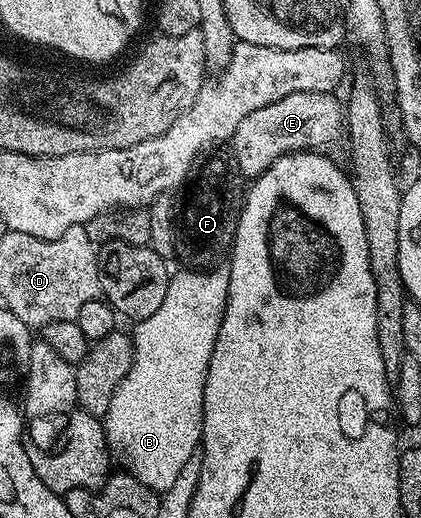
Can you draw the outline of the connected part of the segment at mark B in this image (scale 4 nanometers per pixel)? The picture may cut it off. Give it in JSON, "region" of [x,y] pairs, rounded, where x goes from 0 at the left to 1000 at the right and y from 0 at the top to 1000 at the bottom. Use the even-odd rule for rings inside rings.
{"region":[[[430,521],[401,535],[397,568],[387,591],[359,606],[359,614],[323,620],[314,635],[316,697],[273,761],[264,784],[254,784],[245,805],[249,851],[271,875],[287,873],[297,886],[295,909],[340,938],[375,954],[413,936],[425,907],[444,894],[477,855],[482,815],[482,745],[492,737],[492,707],[501,699],[501,676],[511,676],[511,653],[530,622],[530,606],[544,573],[542,523]]]}

